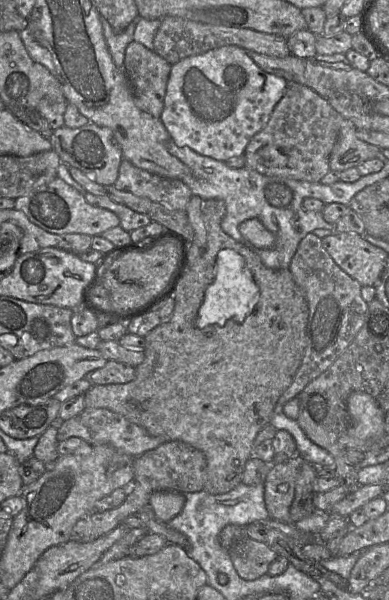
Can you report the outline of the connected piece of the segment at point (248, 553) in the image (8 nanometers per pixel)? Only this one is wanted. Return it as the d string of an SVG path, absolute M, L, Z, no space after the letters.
M246 538L230 550L230 557L238 575L244 580L255 580L268 573L278 554L268 545Z

